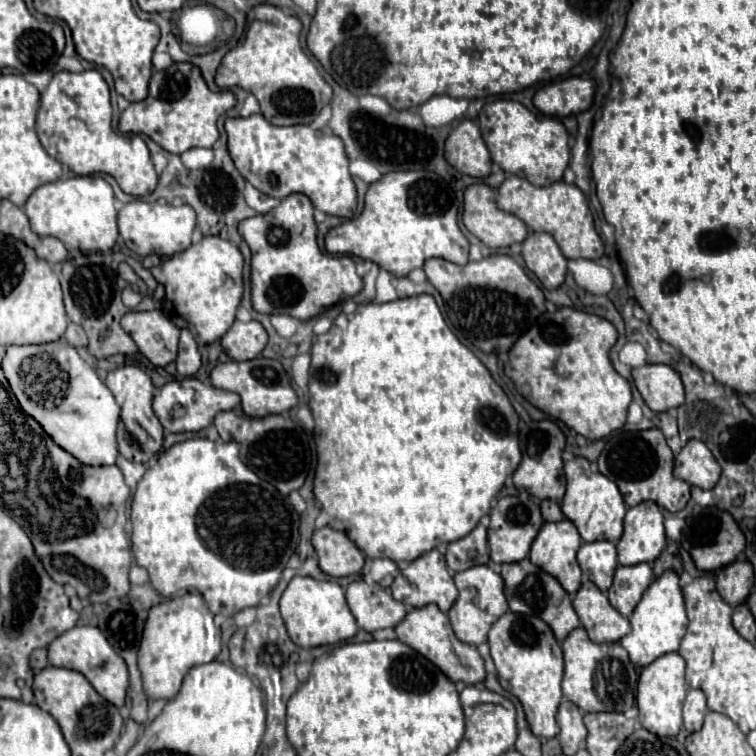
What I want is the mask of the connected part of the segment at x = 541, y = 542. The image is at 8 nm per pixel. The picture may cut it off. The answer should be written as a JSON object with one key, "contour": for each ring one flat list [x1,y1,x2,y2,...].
{"contour":[[570,520,544,524,532,544,530,562,552,574,568,594,576,594,582,580,582,570,576,562,580,534]]}

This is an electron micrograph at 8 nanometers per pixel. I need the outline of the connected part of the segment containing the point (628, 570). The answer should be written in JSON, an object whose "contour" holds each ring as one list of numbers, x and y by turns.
{"contour":[[636,564,636,566,618,566,614,574,614,584,608,590,610,604,622,614,630,616,636,604,642,598,642,592,650,586,652,580,652,568,648,564]]}

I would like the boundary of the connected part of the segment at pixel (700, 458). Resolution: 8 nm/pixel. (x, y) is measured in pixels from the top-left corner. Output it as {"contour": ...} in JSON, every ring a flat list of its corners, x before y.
{"contour":[[688,440,688,444,680,450,674,464,676,478,698,486,702,490,714,488,720,478,720,464,716,462,714,454,706,448,702,440]]}

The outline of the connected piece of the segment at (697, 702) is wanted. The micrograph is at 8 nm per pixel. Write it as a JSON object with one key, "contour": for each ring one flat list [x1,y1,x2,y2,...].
{"contour":[[688,690,688,696,684,700,684,728,688,732,700,730,704,716,706,716,706,696,702,690]]}

